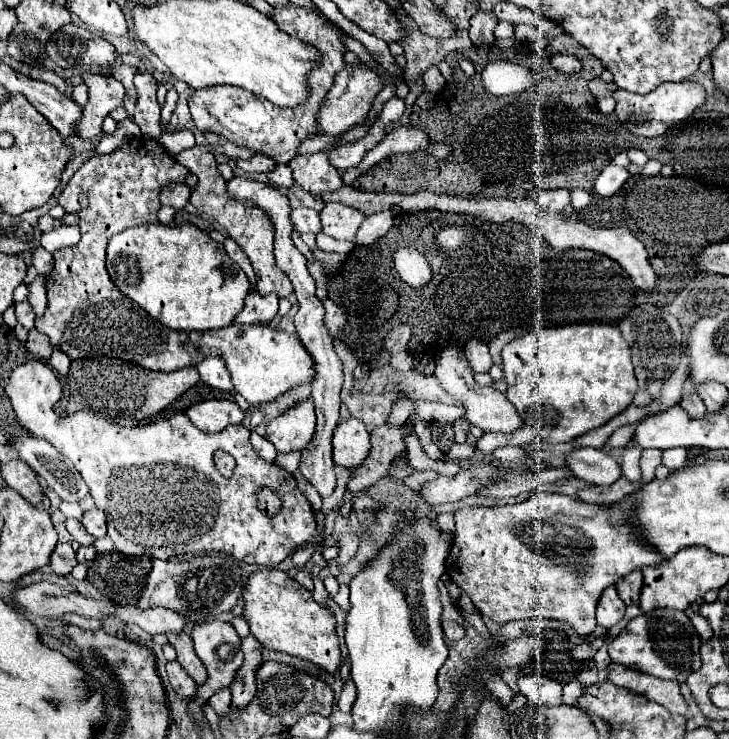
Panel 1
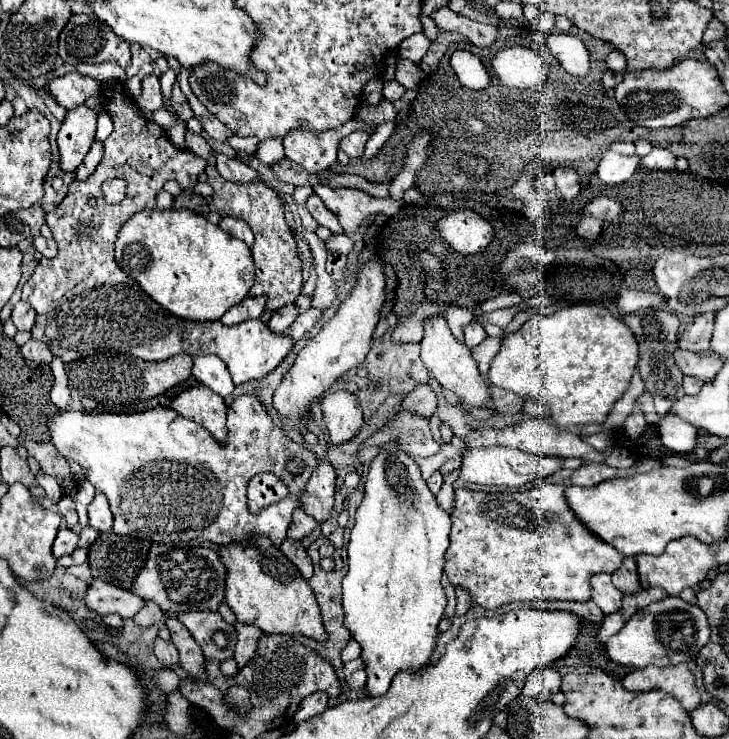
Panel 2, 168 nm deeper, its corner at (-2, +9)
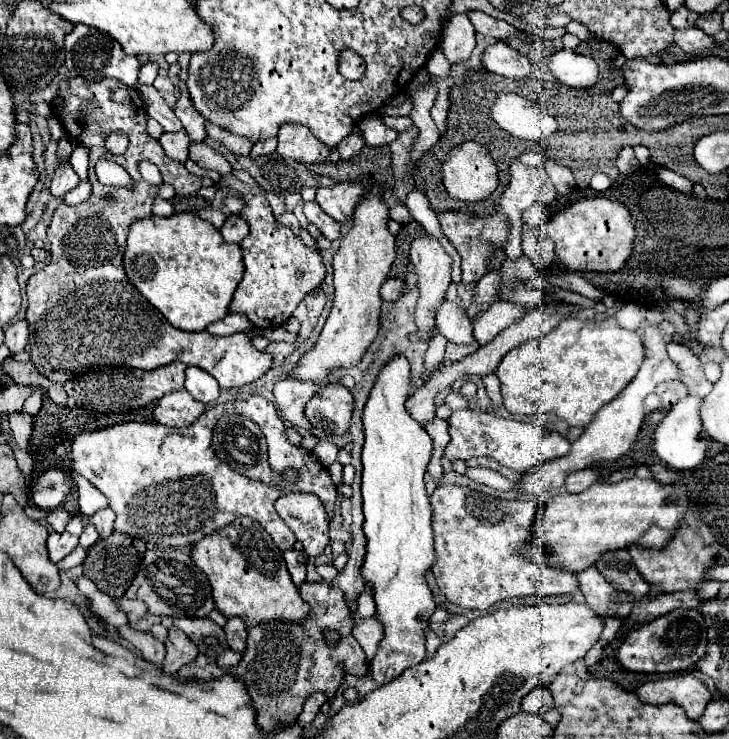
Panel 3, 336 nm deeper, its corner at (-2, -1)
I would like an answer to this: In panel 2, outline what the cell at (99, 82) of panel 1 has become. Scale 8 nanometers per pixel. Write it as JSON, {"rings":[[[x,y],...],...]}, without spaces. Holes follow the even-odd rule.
{"rings":[[[72,109],[60,127],[56,137],[60,151],[60,169],[76,171],[84,161],[96,131],[96,113],[92,109]]]}

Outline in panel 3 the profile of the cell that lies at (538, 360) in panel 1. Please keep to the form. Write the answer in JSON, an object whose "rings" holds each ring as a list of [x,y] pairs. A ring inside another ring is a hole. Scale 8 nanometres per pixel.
{"rings":[[[614,317],[603,321],[590,319],[566,319],[560,321],[556,329],[552,329],[544,337],[530,339],[510,353],[504,355],[500,365],[496,367],[496,375],[500,379],[500,393],[504,399],[504,407],[514,415],[534,415],[534,413],[554,413],[564,419],[572,427],[586,427],[598,409],[610,403],[620,391],[636,377],[640,365],[644,361],[644,345],[636,331],[622,329]]]}

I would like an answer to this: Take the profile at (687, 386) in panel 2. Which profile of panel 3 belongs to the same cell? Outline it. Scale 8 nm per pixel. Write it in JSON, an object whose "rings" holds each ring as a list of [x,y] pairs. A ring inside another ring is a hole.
{"rings":[[[675,343],[668,346],[669,357],[680,367],[680,381],[682,381],[690,395],[706,397],[713,388],[713,384],[707,380],[703,366],[693,351],[683,343]]]}

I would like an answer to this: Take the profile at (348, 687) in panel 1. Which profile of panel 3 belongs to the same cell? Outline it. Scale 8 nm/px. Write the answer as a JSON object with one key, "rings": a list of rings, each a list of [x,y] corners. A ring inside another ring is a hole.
{"rings":[[[370,617],[370,619],[364,619],[360,621],[354,629],[352,629],[352,635],[356,637],[356,641],[360,643],[360,647],[364,649],[366,653],[366,663],[370,663],[378,651],[378,643],[382,639],[382,625]]]}

